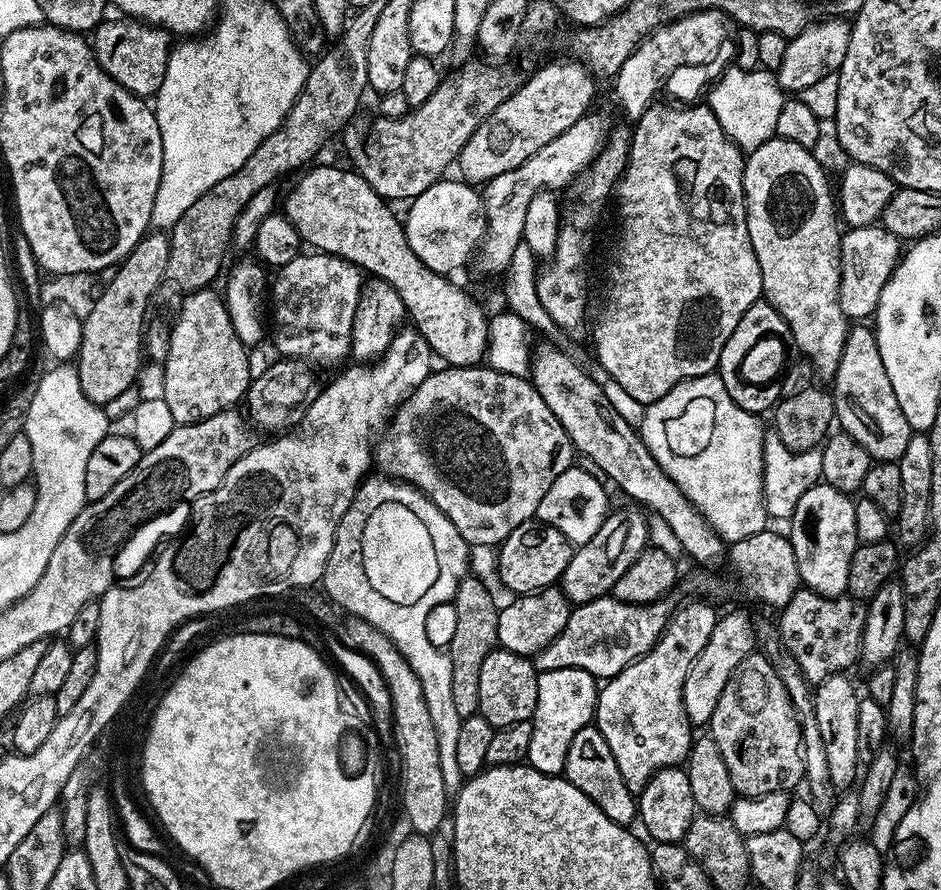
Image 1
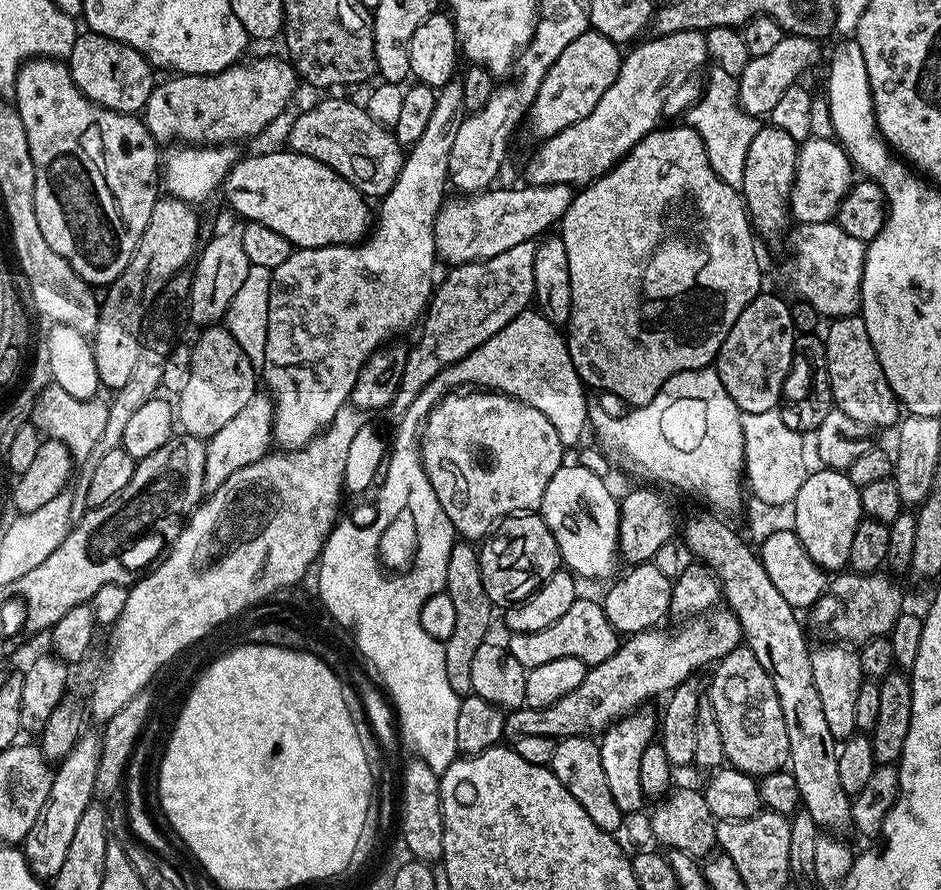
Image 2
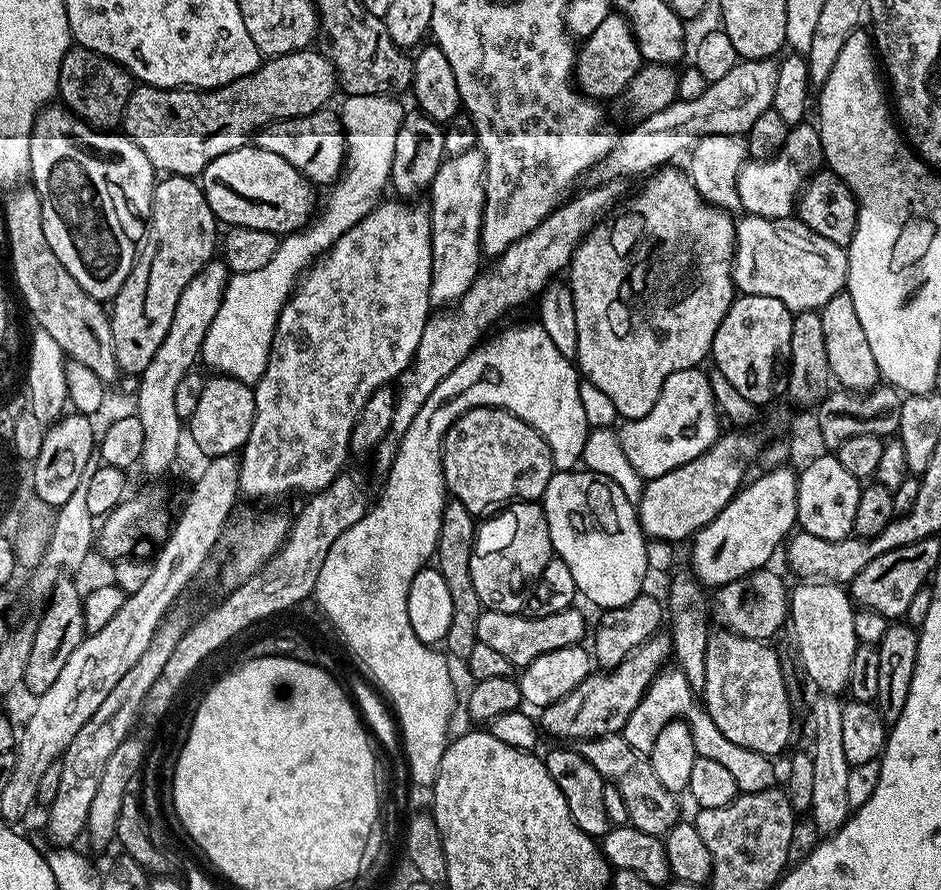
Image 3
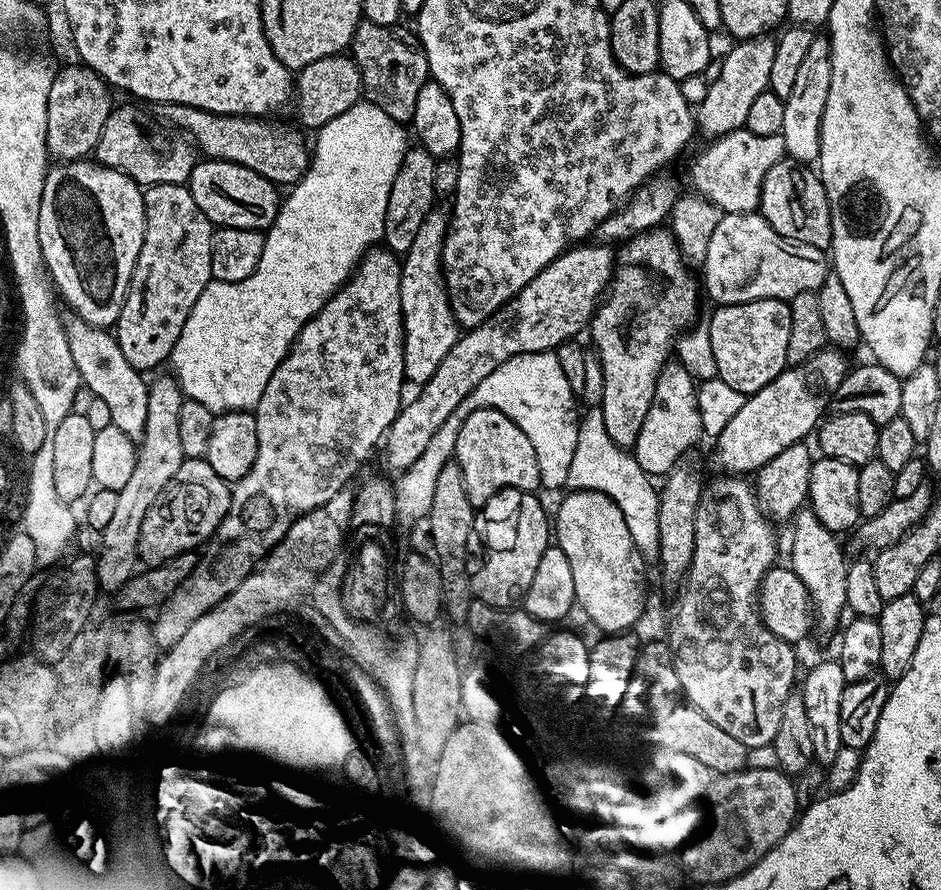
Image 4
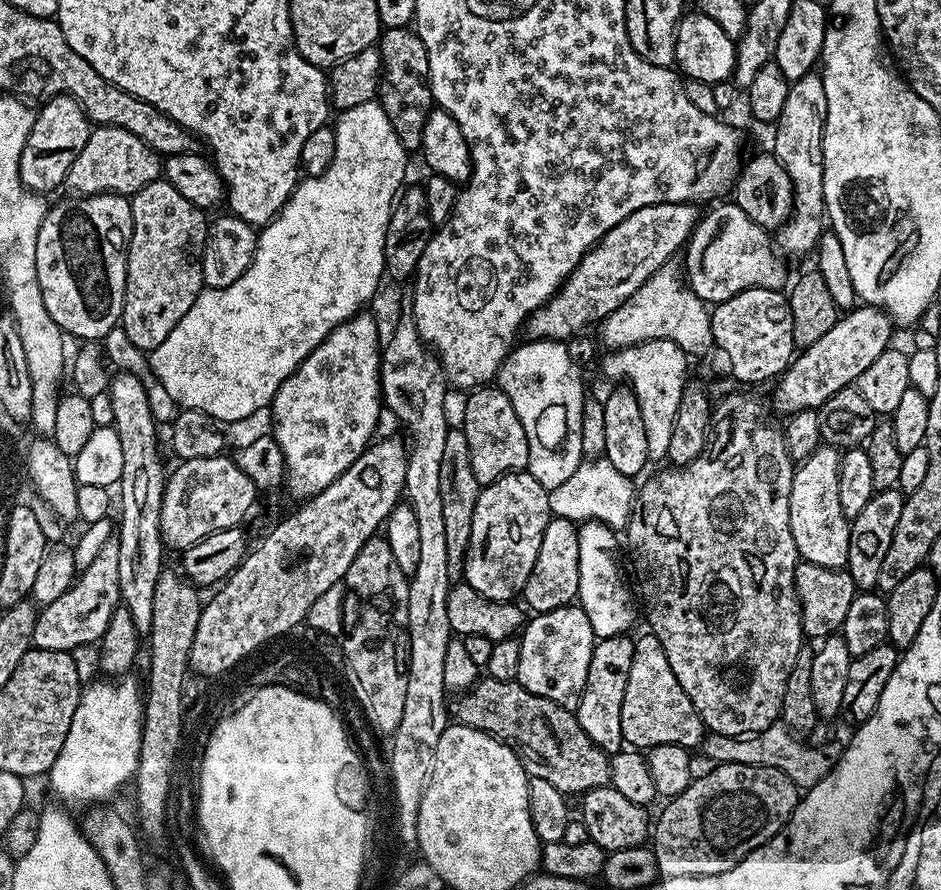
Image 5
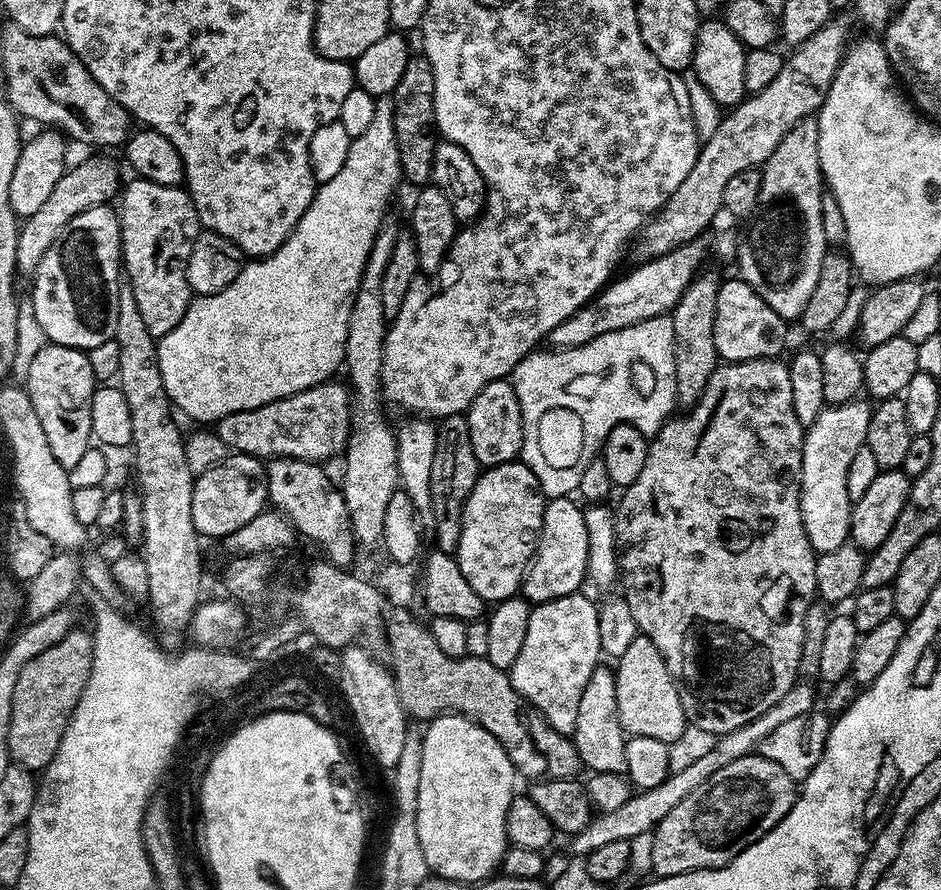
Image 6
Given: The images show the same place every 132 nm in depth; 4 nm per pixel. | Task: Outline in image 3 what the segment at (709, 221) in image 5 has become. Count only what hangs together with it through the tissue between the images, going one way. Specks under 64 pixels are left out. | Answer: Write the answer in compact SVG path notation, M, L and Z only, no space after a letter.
M744 214L736 220L732 282L737 293L778 298L793 314L814 312L845 291L848 253L834 242L826 242L822 234L814 234L798 218L771 220Z

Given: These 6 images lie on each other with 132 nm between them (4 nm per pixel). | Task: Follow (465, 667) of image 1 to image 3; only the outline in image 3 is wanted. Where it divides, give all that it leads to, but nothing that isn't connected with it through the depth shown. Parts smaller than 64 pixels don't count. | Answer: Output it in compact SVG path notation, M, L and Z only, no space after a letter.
M449 499L444 506L442 514L442 526L438 530L438 542L434 557L435 567L440 569L442 578L446 578L446 586L450 590L450 598L454 602L454 618L450 618L450 630L446 648L449 653L460 658L467 658L476 643L478 634L478 618L482 611L482 605L478 598L478 590L474 590L474 582L470 579L470 554L476 541L478 527L477 517L462 506L462 502Z

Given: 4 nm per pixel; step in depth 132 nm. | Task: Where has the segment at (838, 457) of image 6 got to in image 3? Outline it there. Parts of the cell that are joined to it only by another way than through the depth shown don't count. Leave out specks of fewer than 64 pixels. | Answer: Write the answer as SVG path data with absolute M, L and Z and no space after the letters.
M813 579L793 587L788 602L790 629L796 639L796 656L814 687L824 694L840 694L850 682L850 666L858 641L854 634L854 601L841 585Z

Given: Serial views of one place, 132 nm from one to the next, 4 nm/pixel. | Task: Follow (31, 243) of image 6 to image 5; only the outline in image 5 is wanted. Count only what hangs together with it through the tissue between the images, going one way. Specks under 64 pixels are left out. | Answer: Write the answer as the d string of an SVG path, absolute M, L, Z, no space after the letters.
M101 124L93 127L90 138L86 138L86 146L82 146L82 150L74 158L74 163L70 165L63 187L69 188L72 191L69 193L75 194L77 197L97 196L100 192L115 192L117 196L130 198L135 192L142 190L142 186L161 179L161 176L162 157L160 153L155 152L150 146L146 146L146 142L142 142L142 138L130 134L130 130Z

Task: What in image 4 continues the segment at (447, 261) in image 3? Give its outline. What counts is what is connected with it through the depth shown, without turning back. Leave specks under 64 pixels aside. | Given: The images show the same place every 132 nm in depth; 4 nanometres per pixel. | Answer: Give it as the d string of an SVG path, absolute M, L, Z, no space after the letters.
M433 210L418 229L410 250L403 253L400 265L400 297L404 315L404 379L421 386L429 380L442 358L458 342L462 326L456 321L448 285L444 278L444 239L450 231L447 211Z

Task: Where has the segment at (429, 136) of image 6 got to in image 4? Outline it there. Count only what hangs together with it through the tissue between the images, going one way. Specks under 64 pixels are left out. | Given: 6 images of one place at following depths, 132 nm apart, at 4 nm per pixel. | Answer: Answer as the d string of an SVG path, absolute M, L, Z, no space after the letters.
M361 19L350 45L350 55L360 67L360 77L364 83L363 95L371 103L386 110L386 114L390 114L390 118L394 118L399 124L407 125L414 118L414 102L418 102L418 90L422 90L424 83L430 79L430 73L424 49L419 46L411 48L402 37L395 36L394 33L392 28L378 26L374 22Z

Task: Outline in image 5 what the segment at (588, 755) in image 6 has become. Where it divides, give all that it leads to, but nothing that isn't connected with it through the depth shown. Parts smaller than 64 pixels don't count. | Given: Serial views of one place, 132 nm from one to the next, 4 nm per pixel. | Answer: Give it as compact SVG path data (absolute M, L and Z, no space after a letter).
M631 635L597 639L590 654L590 670L586 674L586 686L580 695L580 705L574 709L586 738L602 751L615 754L625 747L622 734L622 698L626 698L626 682L630 679L630 662L634 662L635 639Z

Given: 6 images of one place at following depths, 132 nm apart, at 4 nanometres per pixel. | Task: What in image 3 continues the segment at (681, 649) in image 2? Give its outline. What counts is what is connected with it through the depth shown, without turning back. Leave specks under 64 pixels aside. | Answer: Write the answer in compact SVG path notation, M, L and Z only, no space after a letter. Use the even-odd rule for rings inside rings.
M771 567L759 568L758 571L751 572L749 576L743 576L715 589L714 616L720 619L721 629L733 632L742 638L768 642L773 639L771 636L779 634L783 624L785 627L789 623L790 588L789 585L784 585L784 580L778 573L772 571ZM671 635L651 636L647 644L637 648L618 667L609 672L597 671L597 676L596 673L589 674L578 687L566 693L560 700L543 705L541 712L544 713L541 714L540 720L538 716L539 727L543 731L545 728L550 735L557 736L560 739L557 741L560 742L583 742L593 740L596 736L615 736L623 733L630 714L634 714L634 706L642 702L642 694L646 694L646 690L669 663L667 660L670 660L672 655Z

